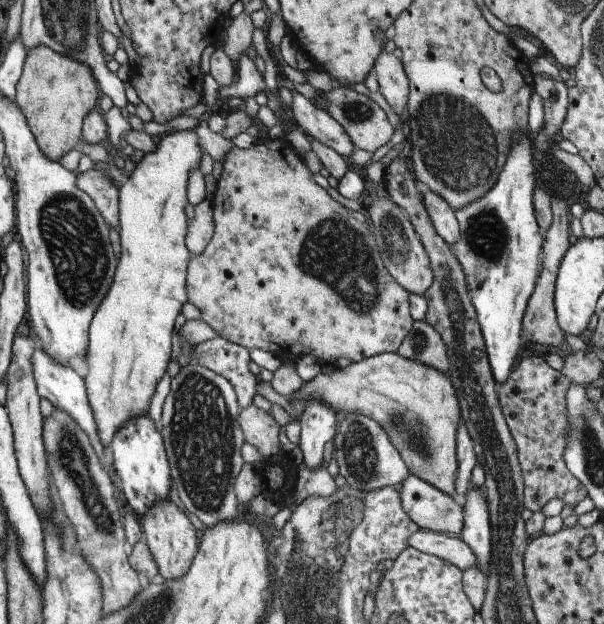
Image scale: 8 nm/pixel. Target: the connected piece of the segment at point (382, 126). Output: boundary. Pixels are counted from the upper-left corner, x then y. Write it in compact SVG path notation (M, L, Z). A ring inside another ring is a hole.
M310 83L295 84L296 91L310 101L316 101L316 98L321 96L329 102L327 112L345 129L348 136L351 138L356 149L367 150L367 152L375 152L381 146L385 146L393 136L393 124L389 122L387 114L377 103L369 96L359 94L355 90L348 89L335 85L332 90L325 93L316 90Z

